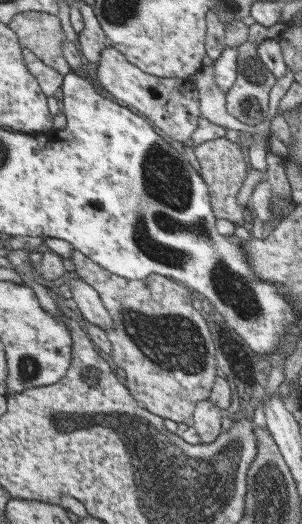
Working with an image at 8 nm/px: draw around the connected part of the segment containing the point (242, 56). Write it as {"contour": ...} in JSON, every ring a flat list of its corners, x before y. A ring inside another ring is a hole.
{"contour":[[254,22,248,26,248,40,235,48,237,77,233,85,225,92,225,109,230,116,241,123,256,125,268,118,268,91,272,88,275,78,257,56,257,45,267,38,277,39,285,25,282,22,276,22,276,24,266,27]]}

